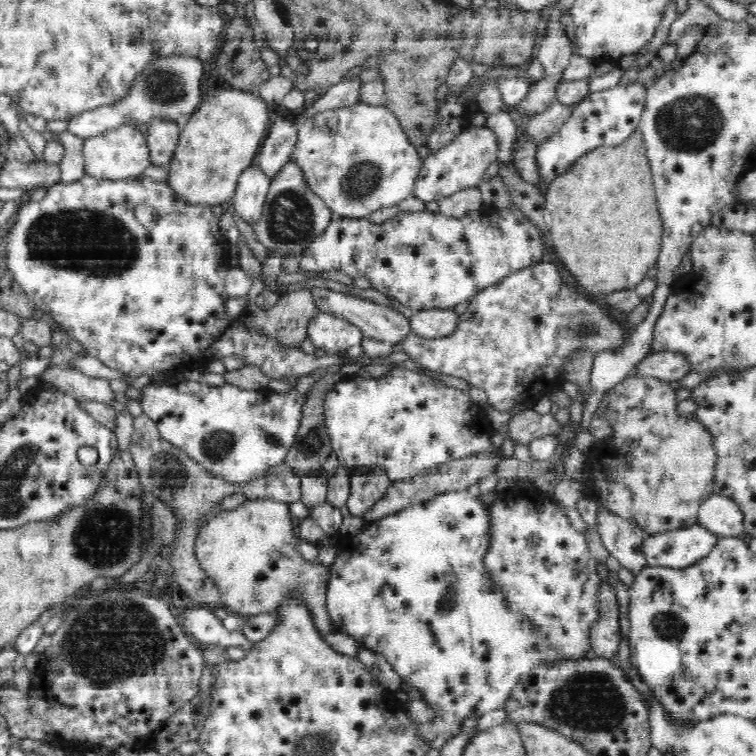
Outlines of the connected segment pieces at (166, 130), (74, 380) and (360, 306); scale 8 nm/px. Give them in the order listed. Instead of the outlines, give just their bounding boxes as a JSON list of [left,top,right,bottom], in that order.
[[146,118,181,167],[37,366,115,404],[310,287,411,346]]

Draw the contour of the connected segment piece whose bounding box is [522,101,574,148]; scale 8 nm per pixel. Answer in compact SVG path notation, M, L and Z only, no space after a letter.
M558 101L550 103L542 114L536 114L528 122L522 120L522 124L526 128L525 132L528 132L530 139L536 143L536 148L544 139L552 136L554 132L558 132L558 128L570 118L573 109L574 106L564 105Z

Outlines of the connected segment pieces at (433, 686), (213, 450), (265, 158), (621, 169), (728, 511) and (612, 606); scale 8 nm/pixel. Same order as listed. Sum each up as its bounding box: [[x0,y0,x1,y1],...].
[[326,489,549,752],[140,377,305,484],[257,117,298,178],[544,131,662,298],[697,492,745,539],[590,583,623,660]]

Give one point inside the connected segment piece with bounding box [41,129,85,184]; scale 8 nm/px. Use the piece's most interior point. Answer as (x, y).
(72, 166)

